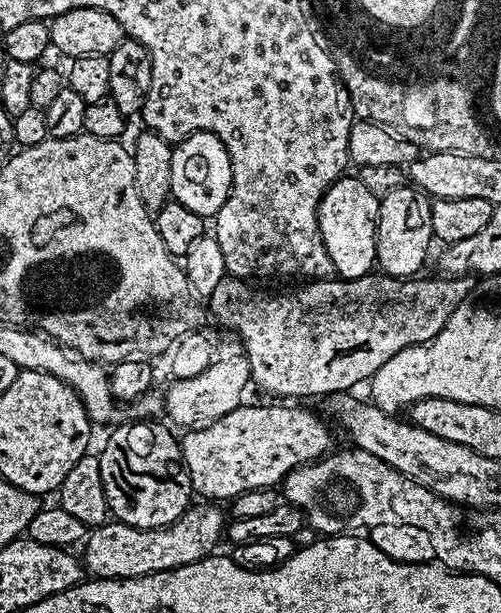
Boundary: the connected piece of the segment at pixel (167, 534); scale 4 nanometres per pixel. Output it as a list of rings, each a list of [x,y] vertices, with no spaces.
[[[201,504],[205,506],[190,505],[189,509],[182,512],[179,520],[175,520],[166,526],[144,530],[129,526],[125,522],[116,520],[106,521],[104,526],[98,526],[88,531],[87,537],[83,543],[85,549],[85,558],[83,554],[83,566],[86,571],[89,570],[94,579],[97,580],[120,580],[122,578],[142,578],[155,572],[167,572],[187,564],[195,564],[200,558],[208,558],[214,553],[217,541],[223,538],[227,530],[227,518],[223,513],[221,515],[220,505]]]

